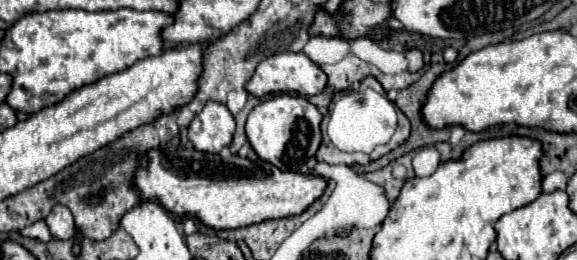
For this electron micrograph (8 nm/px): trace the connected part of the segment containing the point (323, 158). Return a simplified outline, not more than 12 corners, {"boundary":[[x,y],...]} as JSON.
{"boundary":[[322,138],[316,152],[318,162],[326,164],[368,164],[398,144],[378,146],[372,154],[340,152],[330,138]]}

